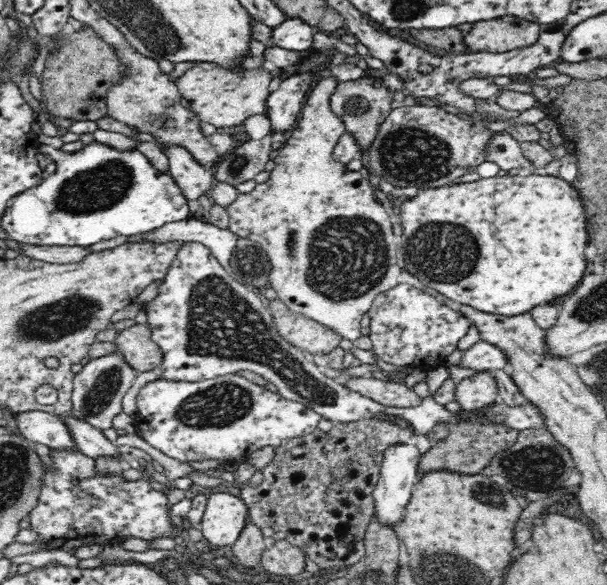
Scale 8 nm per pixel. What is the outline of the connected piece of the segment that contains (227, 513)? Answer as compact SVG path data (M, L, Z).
M231 493L209 494L201 519L204 539L212 548L233 546L245 528L249 509L243 499Z

